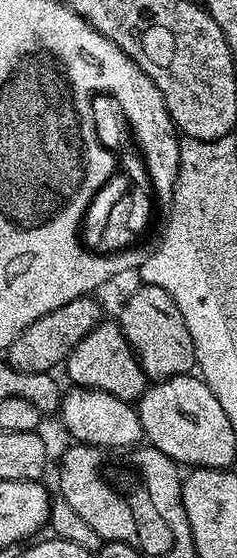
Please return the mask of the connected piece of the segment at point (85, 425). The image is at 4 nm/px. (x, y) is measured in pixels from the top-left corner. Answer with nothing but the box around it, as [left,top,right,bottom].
[58,388,144,452]

